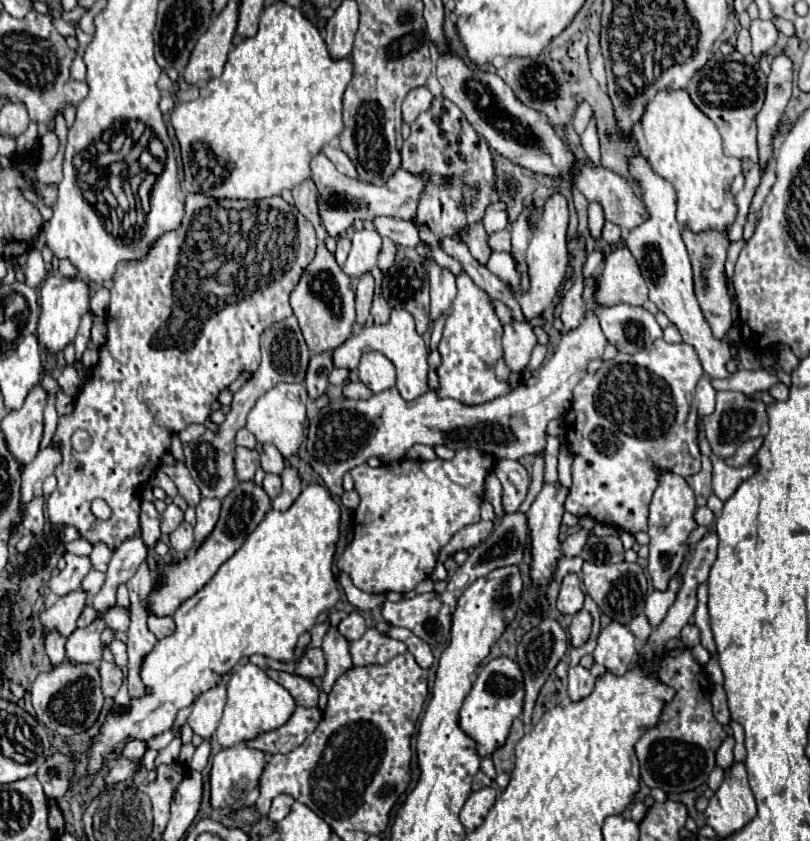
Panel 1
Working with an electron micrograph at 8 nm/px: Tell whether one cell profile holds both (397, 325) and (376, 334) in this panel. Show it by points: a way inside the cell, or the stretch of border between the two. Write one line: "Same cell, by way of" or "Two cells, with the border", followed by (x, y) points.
Same cell, by way of (396, 332)

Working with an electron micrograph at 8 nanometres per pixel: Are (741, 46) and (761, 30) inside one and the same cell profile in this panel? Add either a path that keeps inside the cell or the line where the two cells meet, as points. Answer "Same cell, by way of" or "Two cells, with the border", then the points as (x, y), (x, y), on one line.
Two cells, with the border (749, 29), (749, 33), (751, 33), (751, 39), (753, 44), (752, 54)

